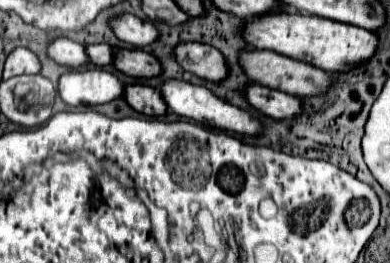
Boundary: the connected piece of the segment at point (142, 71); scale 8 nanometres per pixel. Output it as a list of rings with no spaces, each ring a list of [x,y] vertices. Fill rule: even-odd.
[[[114,47],[114,67],[130,77],[154,77],[162,71],[158,59],[142,49]]]

